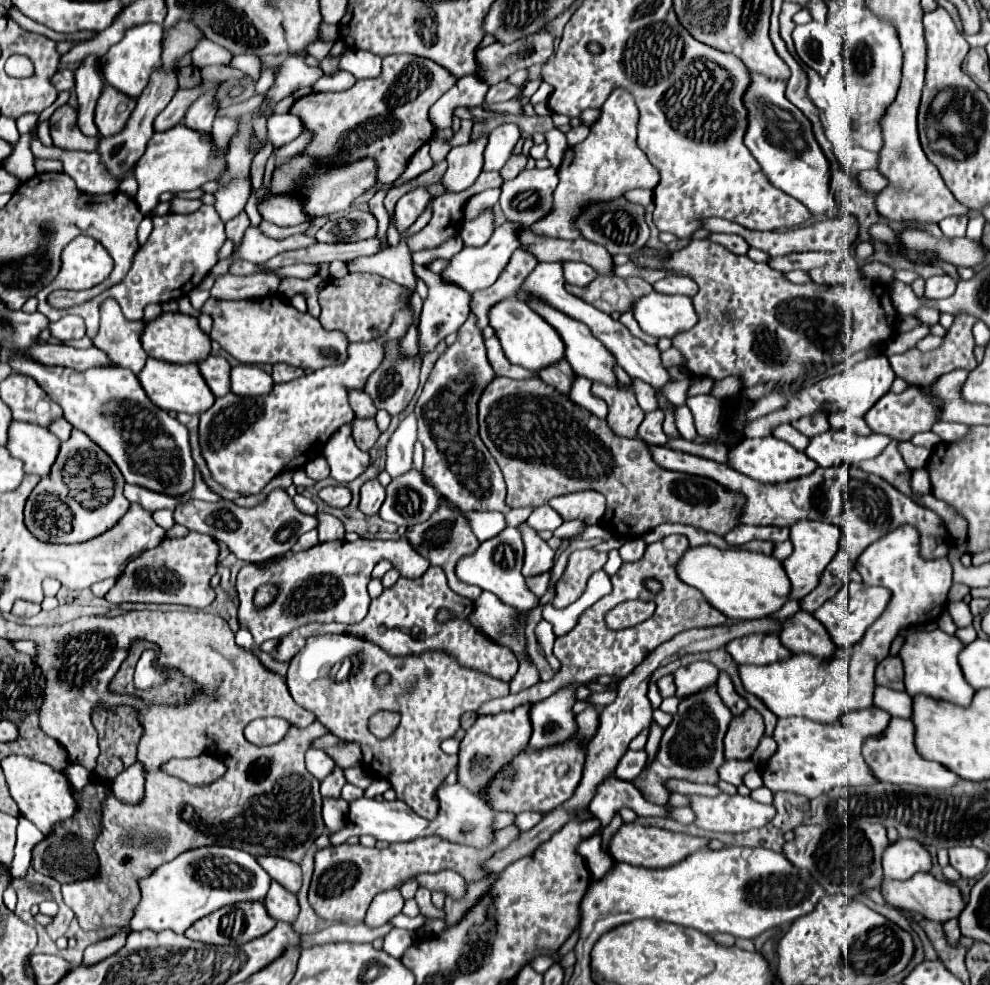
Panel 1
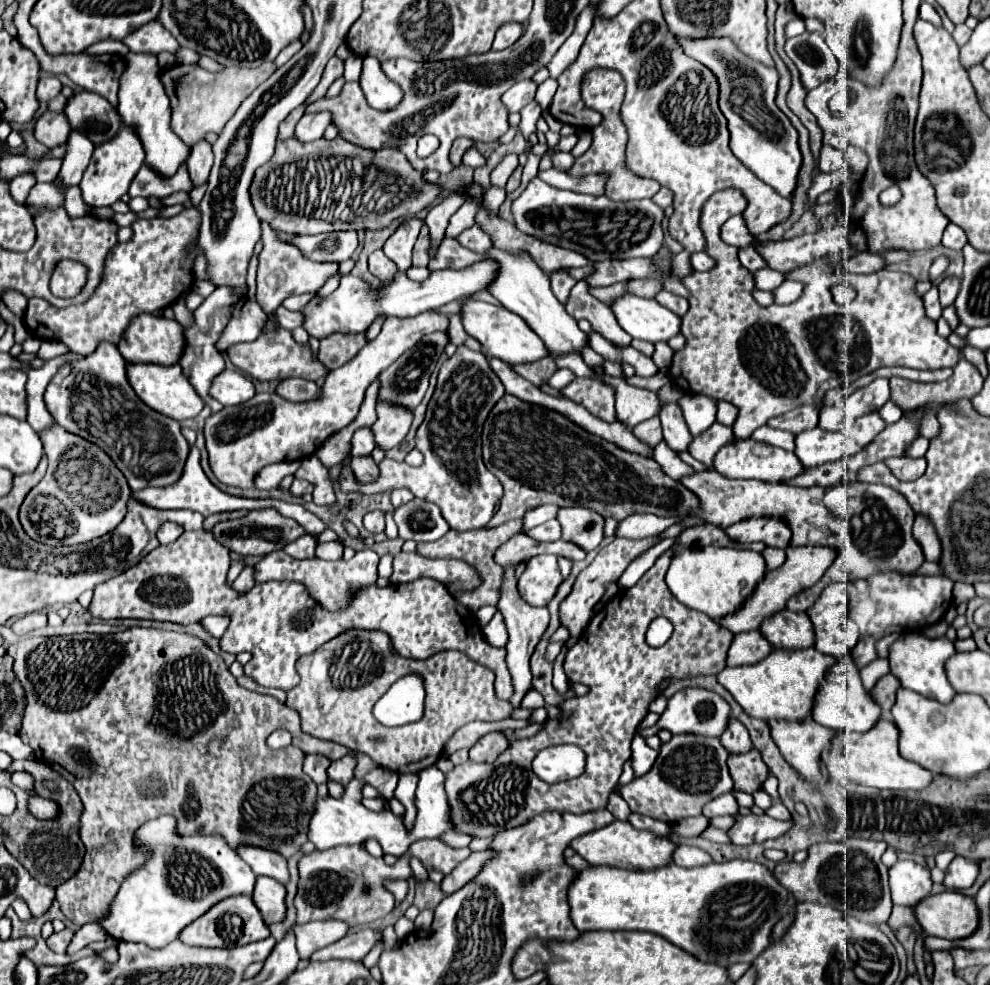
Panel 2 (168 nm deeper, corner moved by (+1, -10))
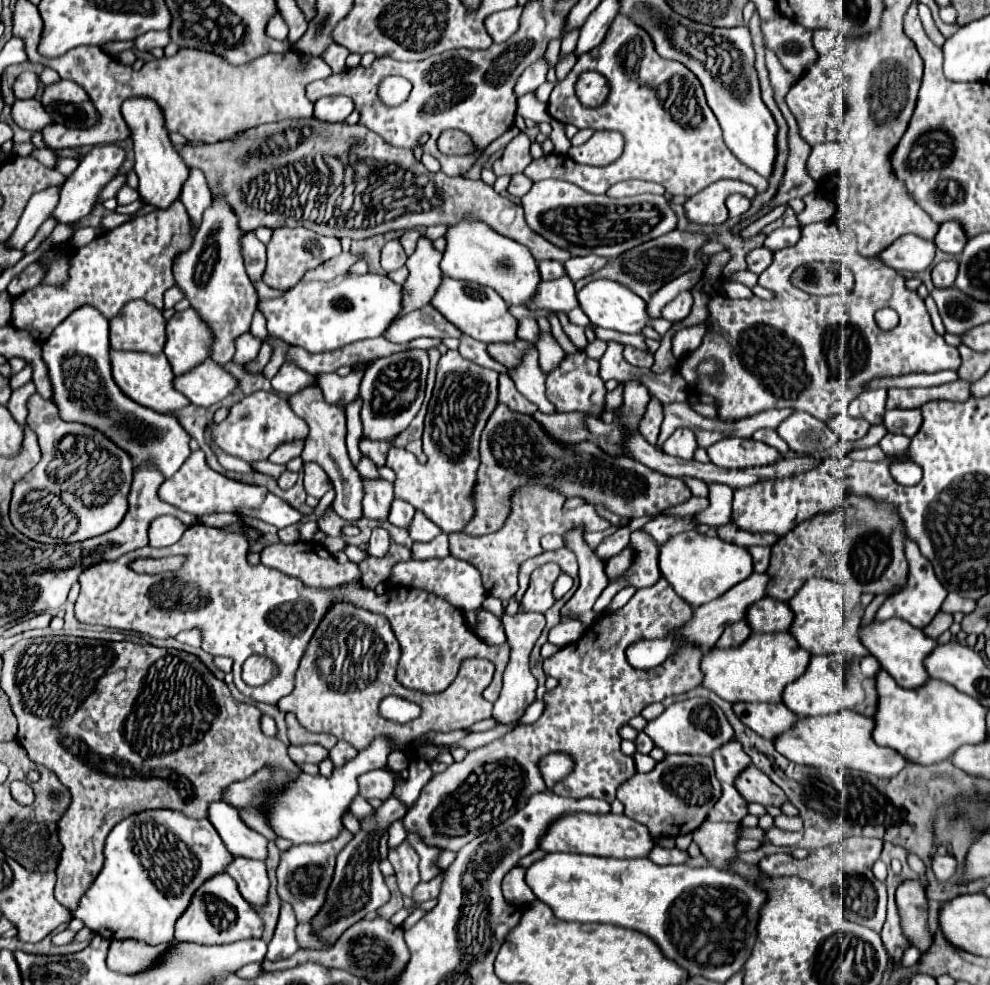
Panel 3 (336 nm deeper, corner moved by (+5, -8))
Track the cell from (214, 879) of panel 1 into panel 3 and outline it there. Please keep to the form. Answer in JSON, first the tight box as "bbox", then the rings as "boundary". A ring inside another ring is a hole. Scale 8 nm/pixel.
{"bbox":[75,810,233,946],"boundary":[[[145,810],[119,822],[105,842],[105,866],[93,888],[81,898],[75,918],[107,940],[143,940],[149,946],[173,938],[177,918],[189,908],[193,894],[233,862],[227,846],[207,820],[191,820],[177,810]]]}

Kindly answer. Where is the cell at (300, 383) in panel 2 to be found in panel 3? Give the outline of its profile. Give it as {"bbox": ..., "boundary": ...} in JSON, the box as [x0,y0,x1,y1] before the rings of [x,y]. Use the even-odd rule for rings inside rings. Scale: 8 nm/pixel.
{"bbox":[289,386,363,520],"boundary":[[[309,386],[293,396],[289,396],[289,406],[293,408],[293,412],[297,412],[311,428],[309,438],[305,438],[305,448],[303,448],[303,462],[317,462],[327,476],[333,482],[333,488],[337,492],[335,500],[333,500],[333,508],[339,516],[343,516],[345,520],[359,520],[363,516],[361,512],[361,476],[355,470],[355,466],[351,464],[349,456],[347,456],[347,448],[345,448],[345,412],[339,410],[337,406],[331,406],[325,396],[323,390],[319,386]]]}

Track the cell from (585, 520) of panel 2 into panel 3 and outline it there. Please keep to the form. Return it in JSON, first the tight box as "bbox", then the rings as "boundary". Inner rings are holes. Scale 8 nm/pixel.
{"bbox":[561,528,609,626],"boundary":[[[579,528],[567,530],[563,534],[565,546],[569,550],[573,550],[579,560],[579,588],[569,598],[569,602],[563,606],[561,614],[563,616],[579,614],[579,620],[583,622],[583,626],[591,626],[591,622],[595,622],[595,618],[597,618],[597,614],[593,612],[593,604],[599,598],[599,594],[605,590],[609,580],[605,578],[603,562],[589,548],[589,544],[585,542],[583,536],[585,536],[585,532]]]}

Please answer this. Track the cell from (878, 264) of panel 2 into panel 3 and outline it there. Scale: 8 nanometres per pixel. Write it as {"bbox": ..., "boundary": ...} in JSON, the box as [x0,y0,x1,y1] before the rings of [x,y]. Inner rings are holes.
{"bbox":[877,234,935,272],"boundary":[[[905,234],[897,242],[893,242],[893,246],[889,246],[881,254],[877,254],[877,258],[885,266],[889,266],[897,272],[901,272],[901,270],[921,272],[933,262],[933,256],[935,256],[935,244],[925,242],[923,238],[917,238],[913,234]]]}

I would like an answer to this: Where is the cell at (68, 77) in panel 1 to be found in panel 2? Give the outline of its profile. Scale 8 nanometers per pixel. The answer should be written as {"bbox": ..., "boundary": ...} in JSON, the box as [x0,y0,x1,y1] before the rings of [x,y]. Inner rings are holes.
{"bbox":[37,76,61,102],"boundary":[[[43,76],[37,84],[37,100],[47,102],[61,92],[61,80],[57,76]]]}

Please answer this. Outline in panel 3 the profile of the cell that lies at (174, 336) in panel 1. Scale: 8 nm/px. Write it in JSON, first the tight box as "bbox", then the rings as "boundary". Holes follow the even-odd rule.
{"bbox":[111,300,165,354],"boundary":[[[141,300],[127,302],[111,320],[111,348],[161,354],[165,346],[165,318],[155,306]]]}

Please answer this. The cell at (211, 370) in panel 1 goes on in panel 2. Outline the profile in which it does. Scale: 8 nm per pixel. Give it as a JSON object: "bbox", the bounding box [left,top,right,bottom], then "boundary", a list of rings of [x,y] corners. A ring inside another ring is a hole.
{"bbox":[179,288,239,412],"boundary":[[[217,288],[211,296],[207,296],[203,300],[203,304],[193,312],[193,324],[189,328],[183,328],[183,336],[185,336],[185,348],[181,352],[181,360],[179,360],[179,366],[183,368],[183,374],[185,378],[191,382],[191,386],[197,390],[197,394],[203,398],[203,402],[207,406],[211,406],[213,412],[219,412],[223,406],[219,402],[215,402],[211,396],[209,396],[209,386],[211,386],[211,380],[221,374],[225,370],[225,360],[221,356],[221,352],[215,348],[215,342],[219,340],[223,328],[227,326],[229,318],[231,318],[231,312],[233,312],[233,306],[239,302],[239,298],[229,290],[229,288]]]}

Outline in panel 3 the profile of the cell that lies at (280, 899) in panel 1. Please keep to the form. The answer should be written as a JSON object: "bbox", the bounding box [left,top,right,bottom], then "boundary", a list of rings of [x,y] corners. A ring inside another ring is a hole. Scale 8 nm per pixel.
{"bbox":[227,858,269,910],"boundary":[[[235,858],[227,870],[239,884],[241,896],[257,910],[261,910],[269,900],[269,876],[265,864],[247,858]]]}

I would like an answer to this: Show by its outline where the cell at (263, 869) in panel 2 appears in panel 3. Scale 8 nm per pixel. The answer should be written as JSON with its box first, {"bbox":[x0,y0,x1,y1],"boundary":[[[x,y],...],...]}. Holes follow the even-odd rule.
{"bbox":[209,802,267,860],"boundary":[[[215,802],[209,808],[209,822],[213,822],[221,840],[233,856],[251,858],[251,860],[267,860],[267,840],[255,830],[247,828],[237,810],[225,802]]]}

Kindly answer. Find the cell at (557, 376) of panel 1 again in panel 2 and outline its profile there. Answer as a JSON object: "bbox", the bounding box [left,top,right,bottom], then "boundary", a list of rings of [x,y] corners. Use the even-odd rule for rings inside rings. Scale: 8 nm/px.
{"bbox":[511,356,557,386],"boundary":[[[545,356],[545,358],[541,358],[541,360],[535,360],[533,364],[519,364],[519,366],[511,366],[511,368],[513,368],[519,376],[527,378],[529,382],[533,382],[535,386],[545,384],[545,382],[553,376],[553,372],[557,370],[555,362],[549,360],[549,356]]]}

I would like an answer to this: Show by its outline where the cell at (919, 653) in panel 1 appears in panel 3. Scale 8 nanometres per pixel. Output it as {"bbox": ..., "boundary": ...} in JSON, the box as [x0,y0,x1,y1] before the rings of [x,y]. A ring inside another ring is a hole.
{"bbox":[859,618,937,688],"boundary":[[[891,618],[885,622],[871,622],[869,626],[859,630],[863,646],[881,662],[883,670],[887,670],[895,682],[903,688],[921,688],[929,680],[929,674],[925,670],[925,658],[937,648],[937,640],[923,634],[923,630],[911,626],[909,622],[903,622],[901,618]]]}

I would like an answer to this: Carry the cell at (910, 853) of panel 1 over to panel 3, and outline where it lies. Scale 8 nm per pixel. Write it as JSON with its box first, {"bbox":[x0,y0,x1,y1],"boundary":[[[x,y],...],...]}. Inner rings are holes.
{"bbox":[895,880,933,952],"boundary":[[[903,880],[897,886],[895,892],[899,914],[901,914],[901,924],[903,932],[911,940],[913,946],[917,946],[921,952],[925,952],[933,938],[927,930],[927,898],[925,898],[925,888],[919,880]]]}

